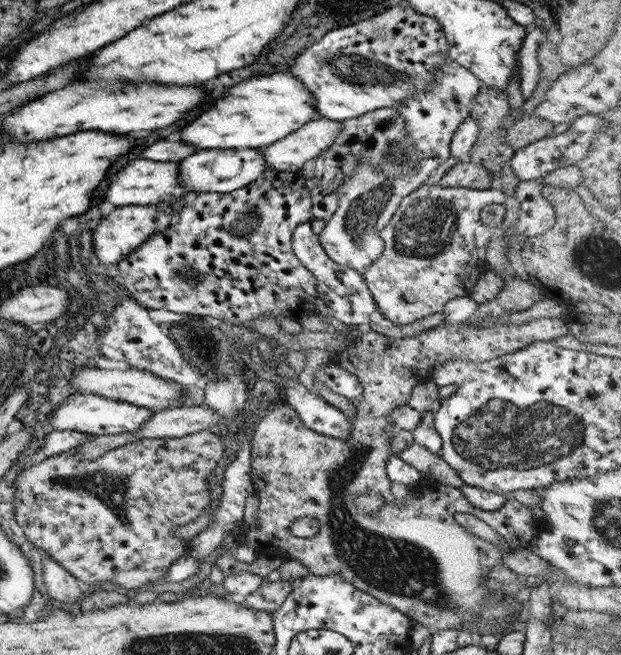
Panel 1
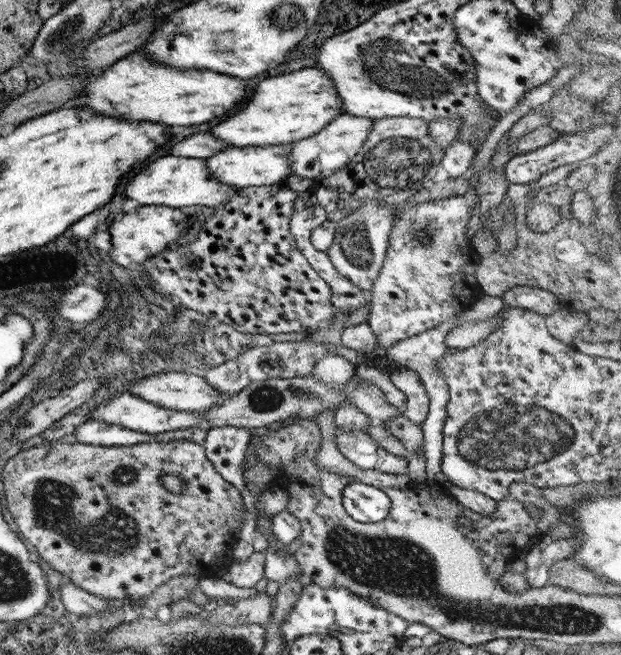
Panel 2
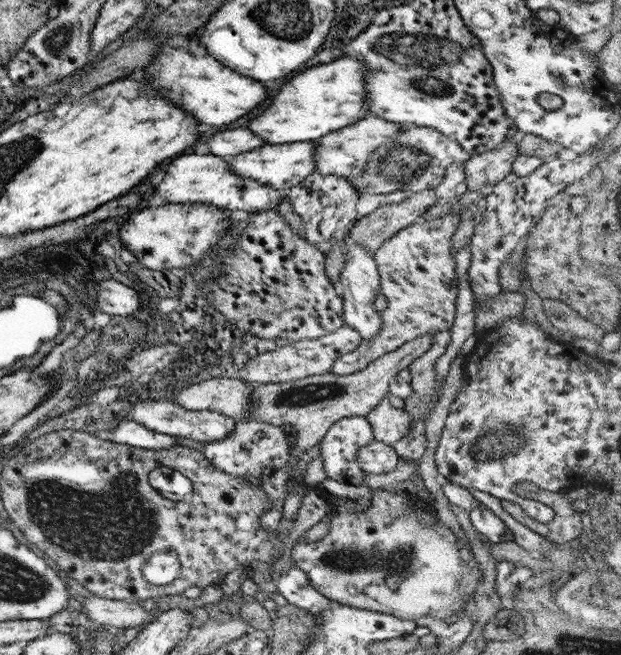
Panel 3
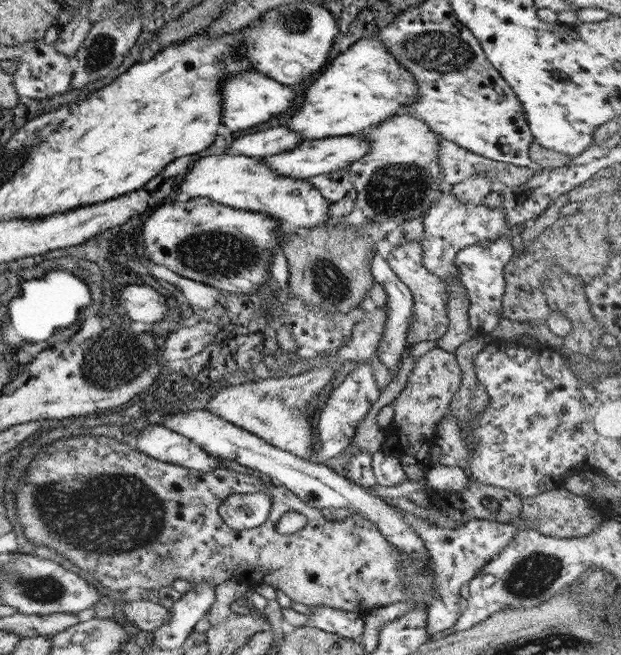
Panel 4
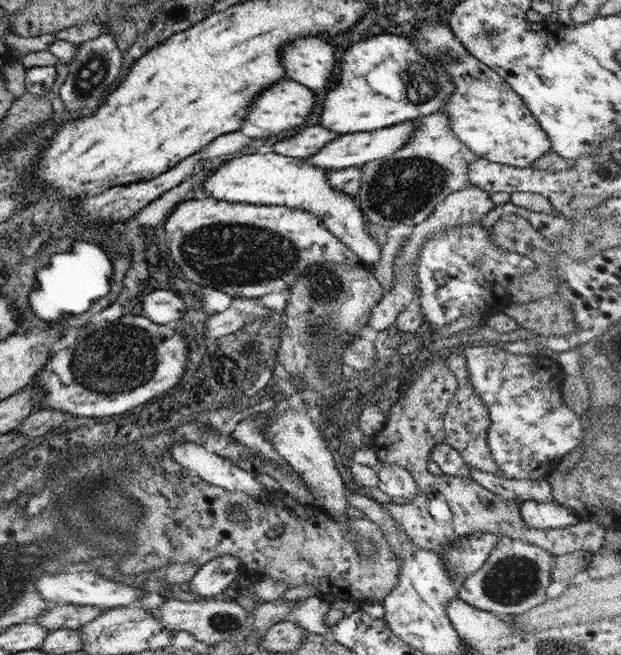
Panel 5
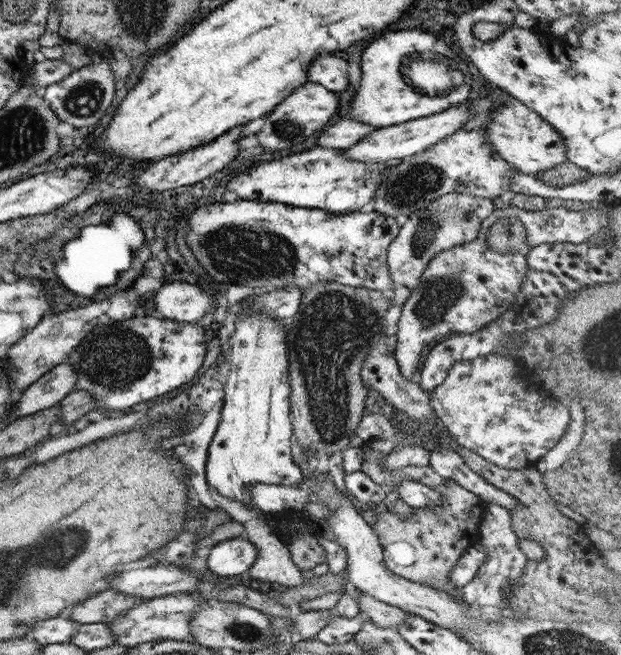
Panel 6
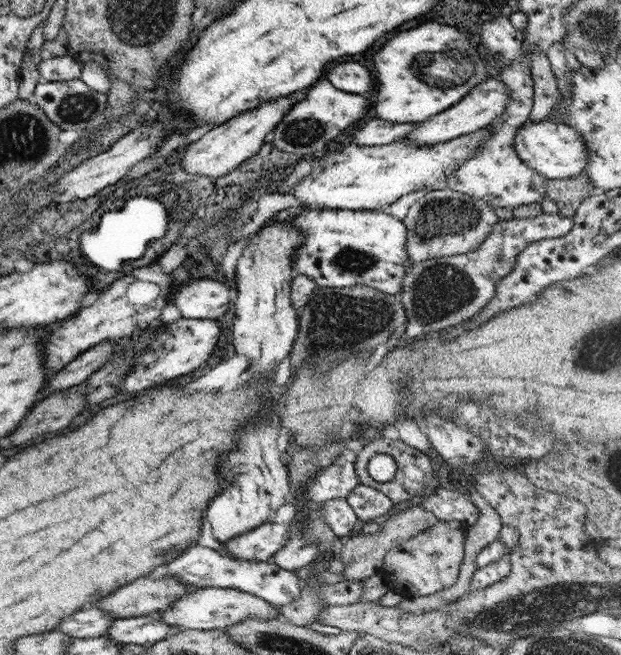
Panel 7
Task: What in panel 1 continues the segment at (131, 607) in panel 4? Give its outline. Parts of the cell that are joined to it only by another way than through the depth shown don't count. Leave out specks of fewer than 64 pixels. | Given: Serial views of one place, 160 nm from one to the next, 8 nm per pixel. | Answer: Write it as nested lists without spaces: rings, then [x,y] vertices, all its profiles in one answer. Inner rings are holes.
[[[48,553],[45,554],[45,558],[44,556],[42,558],[45,559],[42,565],[43,582],[45,582],[50,598],[61,602],[65,607],[78,602],[83,596],[77,587],[77,580],[54,560],[51,560]]]

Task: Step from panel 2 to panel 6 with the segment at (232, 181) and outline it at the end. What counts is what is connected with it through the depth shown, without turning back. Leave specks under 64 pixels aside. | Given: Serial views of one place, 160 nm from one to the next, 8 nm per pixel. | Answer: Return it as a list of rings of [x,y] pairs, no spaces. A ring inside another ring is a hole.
[[[467,100],[459,103],[458,106],[443,110],[443,112],[432,114],[423,118],[415,118],[407,122],[396,125],[379,127],[359,139],[359,142],[342,149],[344,157],[354,161],[385,163],[399,160],[402,157],[410,157],[422,150],[427,150],[428,146],[433,146],[440,139],[451,136],[457,132],[460,124],[464,124],[470,119]]]

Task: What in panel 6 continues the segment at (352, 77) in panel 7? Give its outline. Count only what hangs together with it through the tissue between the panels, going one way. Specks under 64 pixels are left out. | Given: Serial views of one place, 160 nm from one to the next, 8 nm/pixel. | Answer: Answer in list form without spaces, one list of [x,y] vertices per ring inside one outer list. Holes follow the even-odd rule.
[[[317,56],[309,66],[307,80],[331,92],[339,92],[349,86],[349,66],[333,56]]]

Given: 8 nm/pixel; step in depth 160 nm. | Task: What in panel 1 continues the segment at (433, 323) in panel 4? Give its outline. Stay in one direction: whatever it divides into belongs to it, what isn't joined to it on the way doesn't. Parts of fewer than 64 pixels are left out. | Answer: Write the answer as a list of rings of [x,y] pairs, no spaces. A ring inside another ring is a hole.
[[[438,183],[429,185],[429,187],[422,186],[415,190],[412,190],[407,196],[401,199],[398,207],[395,209],[393,216],[389,219],[389,222],[384,226],[384,229],[380,232],[380,237],[383,241],[383,250],[379,258],[375,262],[371,263],[371,266],[362,273],[362,278],[369,290],[369,293],[373,296],[373,301],[377,305],[377,311],[383,315],[383,318],[387,318],[387,324],[391,325],[406,325],[411,324],[420,318],[427,318],[430,314],[442,313],[444,305],[449,302],[449,300],[468,297],[473,286],[478,282],[479,278],[487,272],[488,261],[486,259],[486,242],[492,233],[489,232],[489,228],[483,226],[479,221],[479,211],[483,206],[491,203],[501,203],[505,206],[507,210],[506,214],[506,225],[511,227],[515,226],[518,214],[519,214],[519,203],[511,195],[505,197],[501,191],[494,191],[493,189],[487,188],[483,190],[473,190],[467,188],[451,188],[449,186],[439,186]]]

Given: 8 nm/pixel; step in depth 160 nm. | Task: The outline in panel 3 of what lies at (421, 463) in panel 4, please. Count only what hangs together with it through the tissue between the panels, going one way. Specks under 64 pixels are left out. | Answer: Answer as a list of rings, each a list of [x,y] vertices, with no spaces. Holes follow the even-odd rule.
[[[450,331],[437,332],[433,335],[430,348],[407,365],[413,396],[404,401],[402,410],[409,415],[411,423],[428,419],[429,411],[435,407],[442,393],[444,383],[437,380],[437,374],[432,368],[450,341]]]

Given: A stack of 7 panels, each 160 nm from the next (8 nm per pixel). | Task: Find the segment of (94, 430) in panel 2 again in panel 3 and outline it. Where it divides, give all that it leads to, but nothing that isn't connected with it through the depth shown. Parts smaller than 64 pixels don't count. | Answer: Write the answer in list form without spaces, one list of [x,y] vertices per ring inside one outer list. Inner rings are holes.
[[[124,418],[112,430],[100,435],[106,441],[151,450],[167,450],[178,444],[175,437],[147,430],[147,428],[135,424],[129,418]]]

